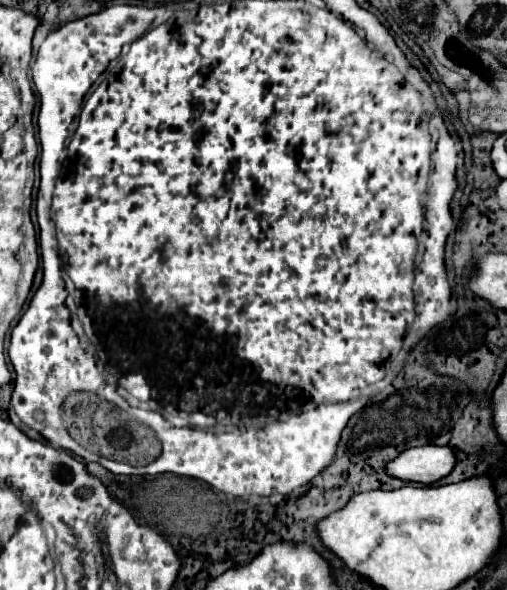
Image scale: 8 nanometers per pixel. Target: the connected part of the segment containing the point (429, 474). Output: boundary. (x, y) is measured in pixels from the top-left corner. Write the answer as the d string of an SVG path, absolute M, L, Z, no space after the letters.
M421 446L403 450L387 462L385 472L399 480L433 484L445 478L455 466L455 456L449 446Z

